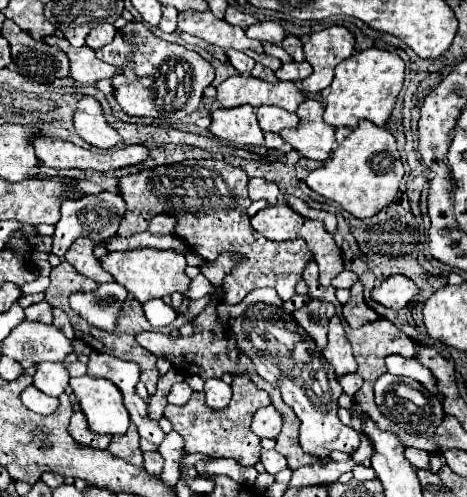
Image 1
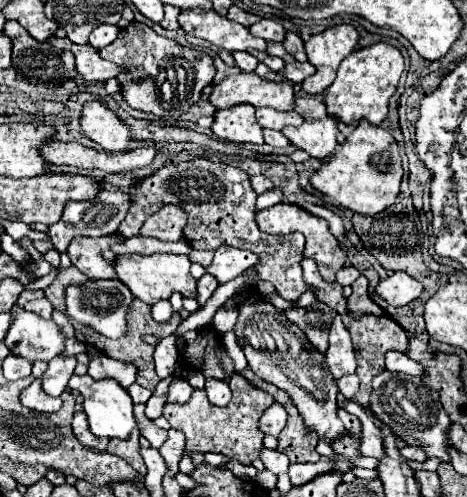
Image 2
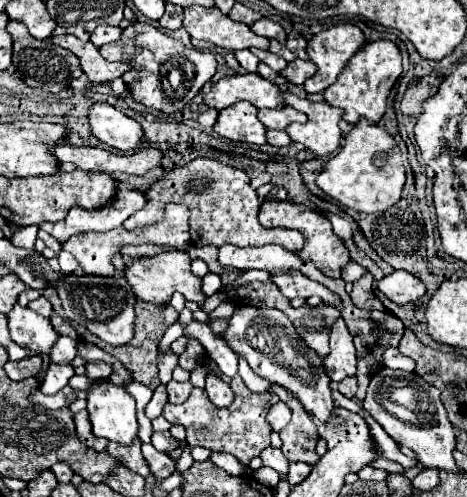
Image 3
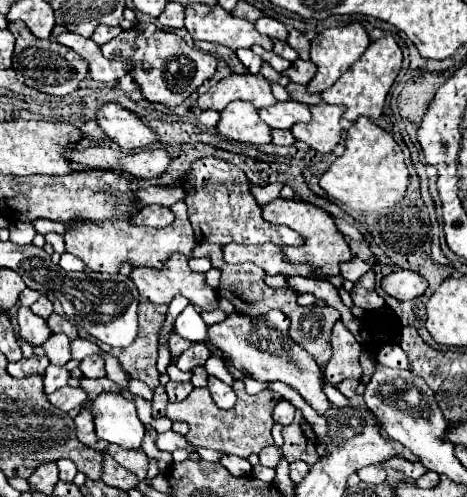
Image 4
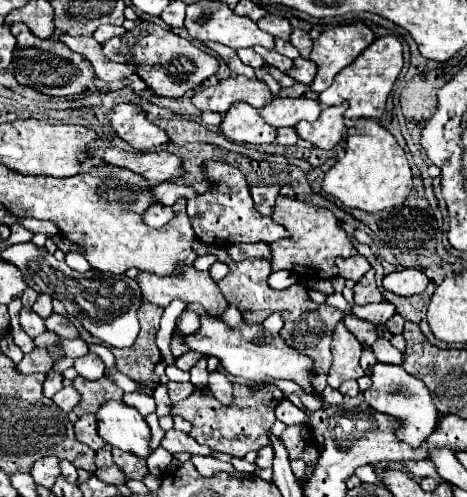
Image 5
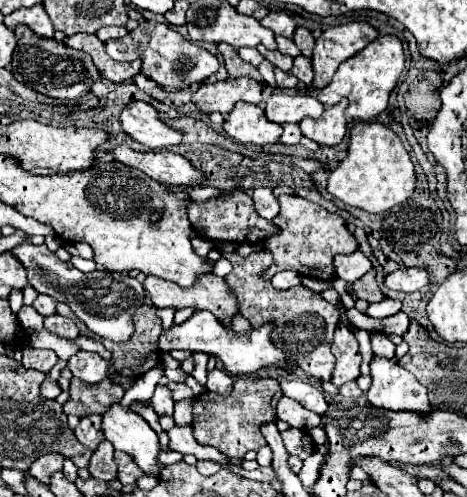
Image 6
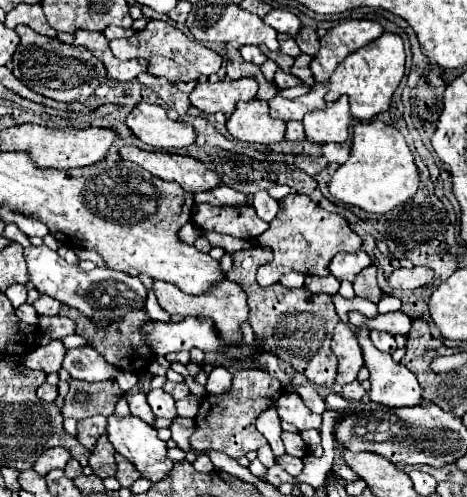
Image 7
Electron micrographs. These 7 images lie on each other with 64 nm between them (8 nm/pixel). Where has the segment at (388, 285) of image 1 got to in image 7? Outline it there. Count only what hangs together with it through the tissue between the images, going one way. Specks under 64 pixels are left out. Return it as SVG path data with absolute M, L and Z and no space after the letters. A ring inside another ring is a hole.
M412 266L412 268L398 268L390 274L388 284L392 288L404 288L404 290L414 290L424 284L430 284L434 278L434 270L426 266Z

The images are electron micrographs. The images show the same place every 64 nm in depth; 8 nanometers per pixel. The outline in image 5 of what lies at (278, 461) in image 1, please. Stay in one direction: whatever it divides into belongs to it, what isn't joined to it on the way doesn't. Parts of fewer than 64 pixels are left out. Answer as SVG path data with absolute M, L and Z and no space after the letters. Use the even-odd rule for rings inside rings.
M272 446L260 448L258 450L258 458L256 458L256 466L260 466L260 468L272 468L272 458L274 458Z

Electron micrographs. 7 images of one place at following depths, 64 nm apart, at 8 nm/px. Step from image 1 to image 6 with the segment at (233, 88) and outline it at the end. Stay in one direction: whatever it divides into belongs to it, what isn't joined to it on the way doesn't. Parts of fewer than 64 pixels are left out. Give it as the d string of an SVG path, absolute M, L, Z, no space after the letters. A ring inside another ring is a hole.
M226 78L214 84L202 84L194 94L192 102L204 112L230 114L236 102L262 102L262 84L252 78Z

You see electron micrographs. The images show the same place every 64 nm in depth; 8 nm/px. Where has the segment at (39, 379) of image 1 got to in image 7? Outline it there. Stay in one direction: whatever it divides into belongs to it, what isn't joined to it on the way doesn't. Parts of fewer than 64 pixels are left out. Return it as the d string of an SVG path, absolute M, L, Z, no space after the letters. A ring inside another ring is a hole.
M44 382L44 384L38 388L38 396L40 396L40 400L44 400L44 402L54 402L56 396L58 396L58 388L56 388L56 386L50 386L48 382Z

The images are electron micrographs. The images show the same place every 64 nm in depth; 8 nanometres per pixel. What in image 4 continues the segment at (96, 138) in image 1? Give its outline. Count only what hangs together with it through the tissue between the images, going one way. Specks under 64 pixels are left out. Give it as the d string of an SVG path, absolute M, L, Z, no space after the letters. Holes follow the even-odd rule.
M112 102L98 110L98 126L124 150L142 150L160 142L160 136L146 126L136 112Z

